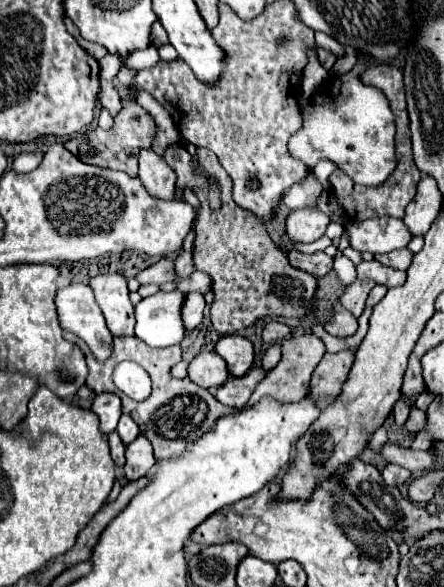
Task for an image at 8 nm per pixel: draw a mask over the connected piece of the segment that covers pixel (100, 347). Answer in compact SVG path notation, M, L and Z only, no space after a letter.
M71 283L57 291L55 305L61 327L81 337L97 359L105 361L111 353L111 333L91 287L85 283Z

